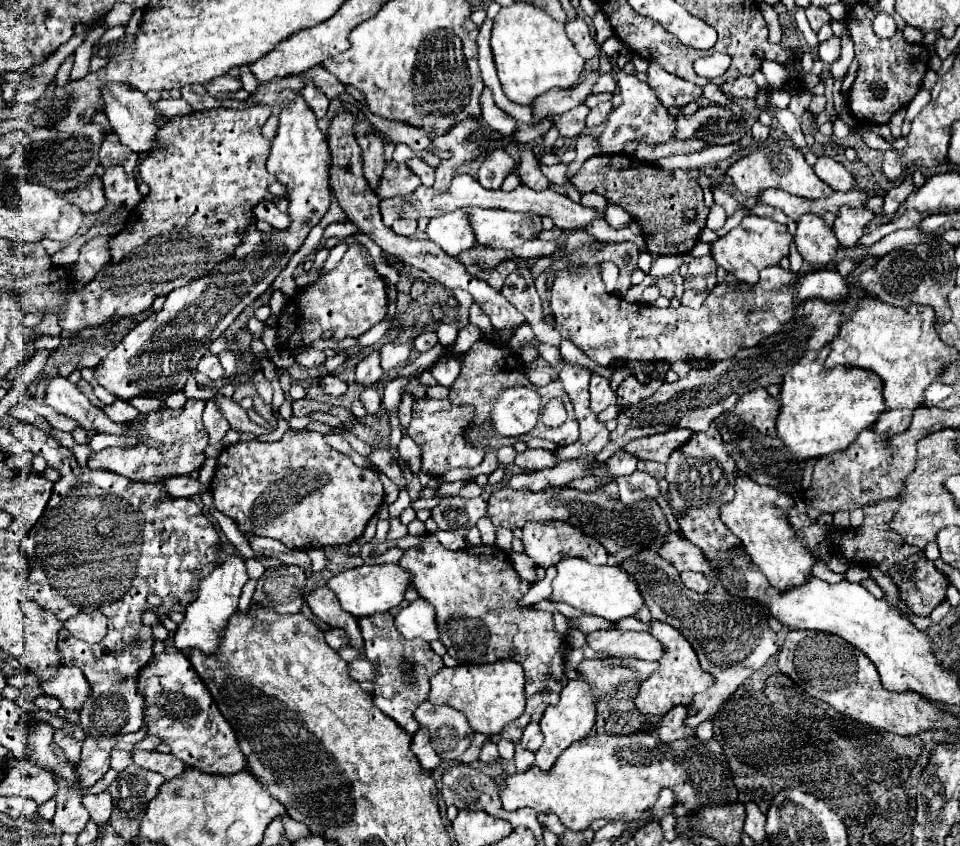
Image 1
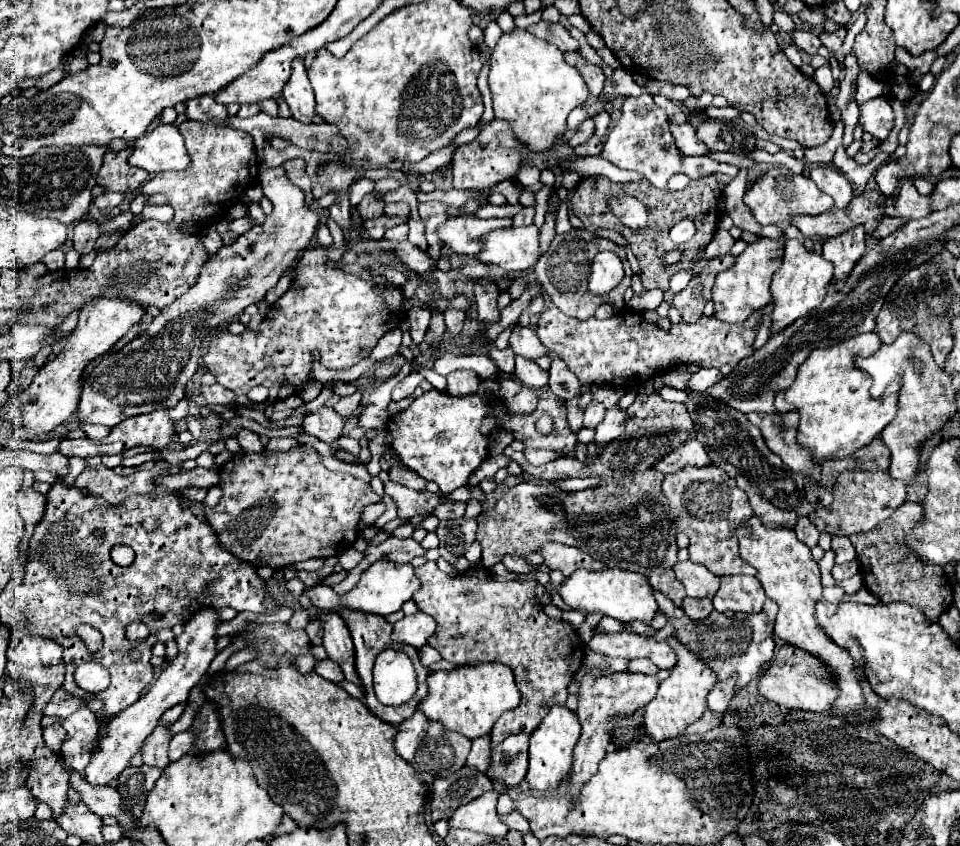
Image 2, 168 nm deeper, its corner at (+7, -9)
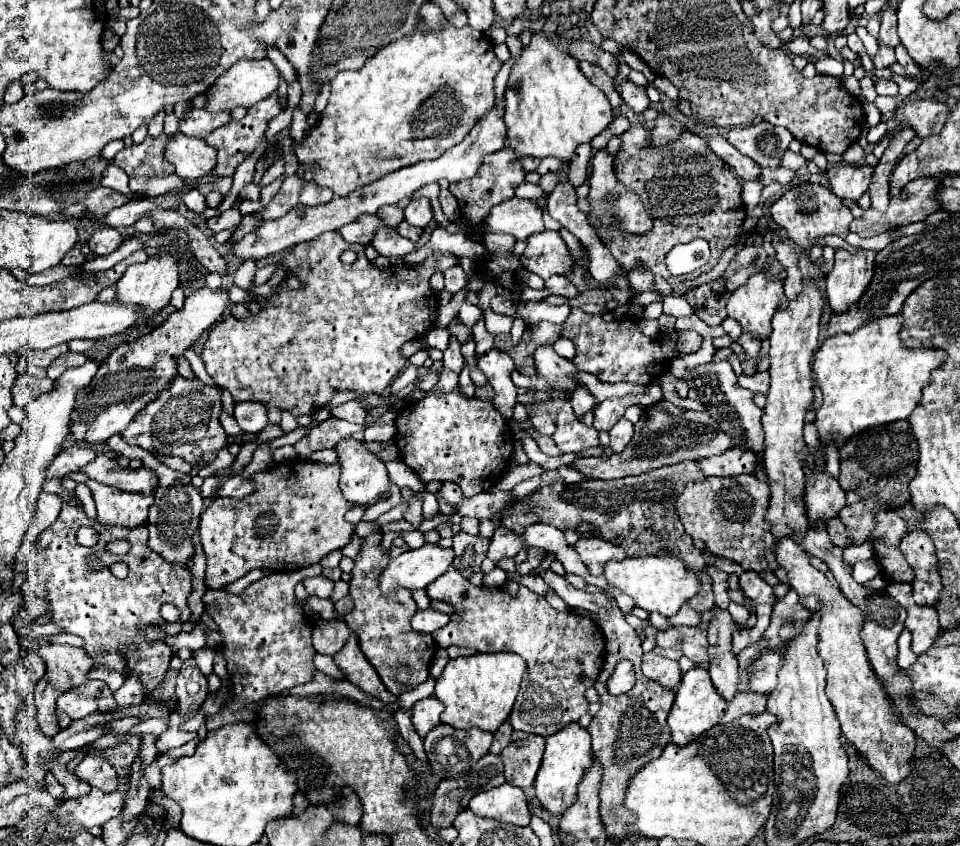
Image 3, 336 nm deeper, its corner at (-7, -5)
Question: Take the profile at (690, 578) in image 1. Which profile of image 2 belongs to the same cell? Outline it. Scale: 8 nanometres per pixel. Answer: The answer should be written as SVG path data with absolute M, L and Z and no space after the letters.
M687 596L683 600L683 610L685 610L685 614L689 614L689 618L701 620L713 612L713 604L709 598L689 598Z

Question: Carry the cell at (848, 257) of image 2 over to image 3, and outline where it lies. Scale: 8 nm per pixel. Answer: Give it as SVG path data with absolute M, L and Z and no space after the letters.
M835 250L835 266L833 270L827 274L827 302L833 310L833 314L849 310L851 304L859 302L859 298L863 296L863 290L867 290L867 286L871 284L871 274L875 272L875 252L871 250L859 250L857 254L851 254L847 250Z

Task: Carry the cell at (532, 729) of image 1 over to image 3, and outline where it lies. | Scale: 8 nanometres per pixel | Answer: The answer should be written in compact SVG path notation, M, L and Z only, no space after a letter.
M513 732L511 744L501 752L505 778L509 784L529 788L535 782L545 750L545 738L527 732Z

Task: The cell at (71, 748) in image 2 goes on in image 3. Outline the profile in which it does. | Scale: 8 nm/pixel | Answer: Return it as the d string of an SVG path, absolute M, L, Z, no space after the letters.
M87 754L73 772L93 788L99 788L103 792L117 790L115 768L105 762L99 754Z

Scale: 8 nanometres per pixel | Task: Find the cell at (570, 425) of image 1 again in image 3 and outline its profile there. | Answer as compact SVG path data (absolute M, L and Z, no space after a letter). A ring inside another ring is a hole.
M569 400L561 402L561 410L557 414L557 430L551 438L555 440L557 448L563 454L567 454L567 452L579 454L587 448L599 446L599 432L593 426L585 426L575 418ZM561 420L563 420L563 424L561 424Z

